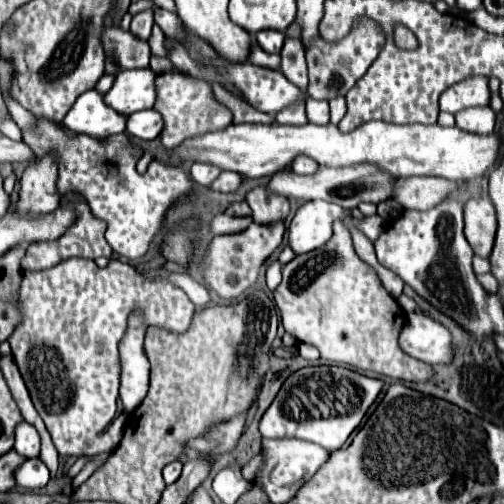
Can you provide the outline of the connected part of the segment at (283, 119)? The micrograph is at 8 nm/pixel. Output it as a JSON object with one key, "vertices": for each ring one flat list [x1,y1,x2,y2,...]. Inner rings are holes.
{"vertices":[[300,101,296,105,290,105,288,109,278,111,276,113,276,123,288,123,288,125,304,125,304,123,308,123,304,103]]}

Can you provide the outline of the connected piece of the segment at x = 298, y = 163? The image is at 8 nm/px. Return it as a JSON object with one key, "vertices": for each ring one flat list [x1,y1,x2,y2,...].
{"vertices":[[298,155,294,161,292,161,292,171,294,173,300,173,300,175,310,175,318,169,316,161,312,161,312,157,306,157,306,155]]}

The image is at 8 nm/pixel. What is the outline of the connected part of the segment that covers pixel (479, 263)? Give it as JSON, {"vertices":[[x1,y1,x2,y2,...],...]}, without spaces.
{"vertices":[[468,199,464,205,464,235,474,252,473,270,476,275,490,272,490,254,496,235,496,209,490,199]]}

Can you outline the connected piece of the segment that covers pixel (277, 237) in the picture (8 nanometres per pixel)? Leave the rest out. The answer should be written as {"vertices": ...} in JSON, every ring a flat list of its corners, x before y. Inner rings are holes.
{"vertices":[[284,221,260,225,252,223,248,229,234,233,234,235,218,235,214,237,206,263,204,263,204,279,210,291,214,291,222,299,240,299,258,279,260,265,276,251,282,243,284,235]]}

